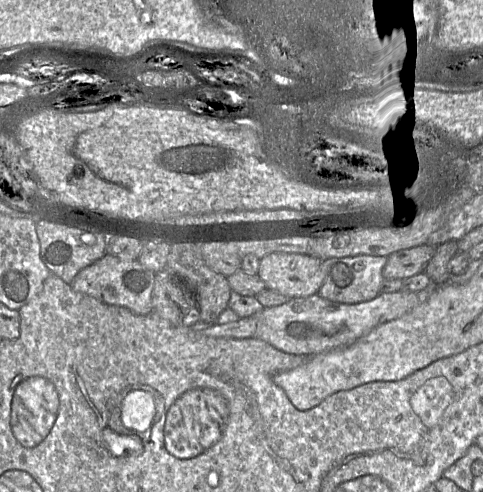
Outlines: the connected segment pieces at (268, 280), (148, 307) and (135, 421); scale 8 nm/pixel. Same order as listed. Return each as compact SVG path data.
M274 252L260 260L257 274L266 288L289 299L318 293L324 282L322 260L305 254Z
M106 254L78 272L69 285L74 291L96 298L106 304L124 307L137 315L147 315L152 312L155 275L155 272L145 268L138 260L124 261Z
M146 389L129 392L122 402L121 420L132 432L144 433L152 427L161 413L156 395Z

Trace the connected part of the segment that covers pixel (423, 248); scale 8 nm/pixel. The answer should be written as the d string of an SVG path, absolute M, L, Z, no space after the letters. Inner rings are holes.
M423 244L409 249L400 250L387 257L382 270L384 279L406 279L423 272L433 257L436 247Z

